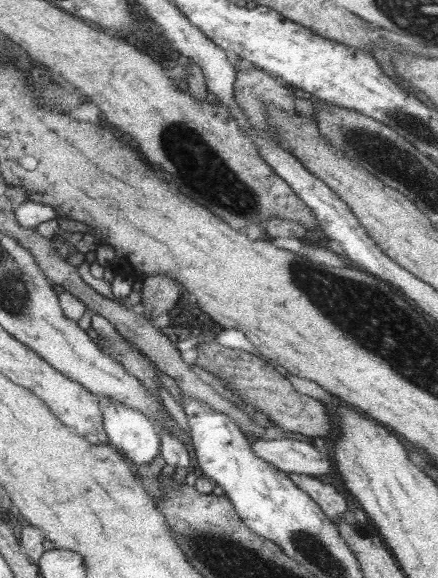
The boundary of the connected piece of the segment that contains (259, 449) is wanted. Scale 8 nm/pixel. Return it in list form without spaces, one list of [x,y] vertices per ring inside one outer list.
[[[248,437],[248,440],[250,449],[256,457],[270,463],[282,473],[316,477],[334,469],[327,456],[307,442],[277,437]]]

